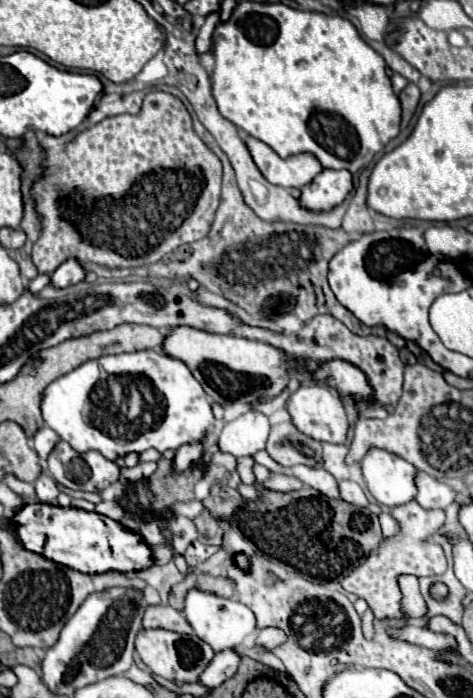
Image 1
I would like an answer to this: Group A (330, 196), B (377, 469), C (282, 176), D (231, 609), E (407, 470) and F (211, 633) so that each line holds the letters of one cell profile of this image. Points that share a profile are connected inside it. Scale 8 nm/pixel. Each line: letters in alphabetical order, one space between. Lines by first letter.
A
B E
C
D F

